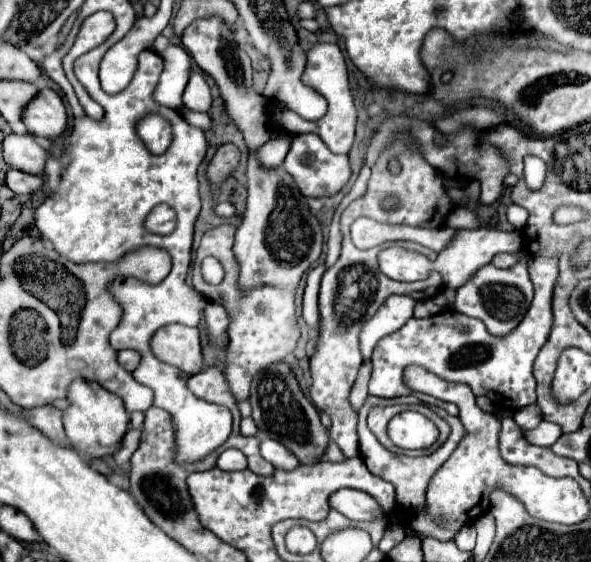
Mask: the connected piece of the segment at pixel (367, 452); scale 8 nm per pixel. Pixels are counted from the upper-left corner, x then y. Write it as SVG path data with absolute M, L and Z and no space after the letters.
M369 396L369 398L367 398L367 402L363 404L363 408L359 410L359 428L357 428L357 432L359 432L359 450L361 450L361 458L363 458L365 466L369 468L369 472L375 474L375 476L379 476L379 478L383 478L383 480L387 480L387 482L391 482L391 484L395 486L397 504L399 504L399 508L401 508L403 518L407 520L409 516L413 516L417 510L421 510L421 508L425 506L425 488L427 488L431 476L433 476L435 470L451 456L451 452L457 448L457 444L459 444L461 438L465 436L465 428L463 428L461 420L459 420L457 416L449 416L443 408L431 406L441 418L445 418L445 420L449 422L449 426L451 426L451 436L449 436L449 440L447 440L435 454L425 456L425 458L399 456L399 454L389 452L389 450L375 438L375 434L371 434L371 430L367 428L367 414L369 414L369 410L375 408L375 406L391 406L391 404L407 404L407 398L391 398L391 400L383 400L383 398L375 398L375 396Z

